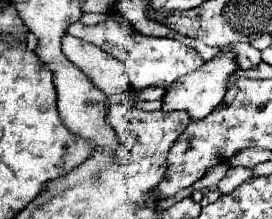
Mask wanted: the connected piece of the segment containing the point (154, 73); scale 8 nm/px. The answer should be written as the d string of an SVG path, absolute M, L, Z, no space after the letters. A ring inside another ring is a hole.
M77 21L67 27L67 33L83 39L87 43L95 43L99 49L103 49L105 53L119 59L127 67L127 73L129 73L129 79L131 79L131 85L135 91L143 91L147 87L167 89L180 77L201 67L201 57L187 45L181 45L173 39L145 37L139 31L135 31L133 25L121 25L115 21L107 21L107 23L99 23L95 27L87 27L81 21Z

